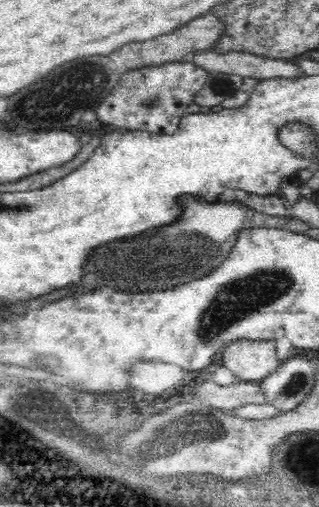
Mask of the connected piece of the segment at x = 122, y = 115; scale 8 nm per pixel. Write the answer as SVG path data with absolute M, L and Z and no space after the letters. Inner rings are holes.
M189 59L126 71L112 94L108 94L108 98L104 98L104 102L100 102L94 111L100 122L114 124L117 128L172 134L181 118L188 114L188 107L194 103L195 96L204 86L207 74L207 70Z

